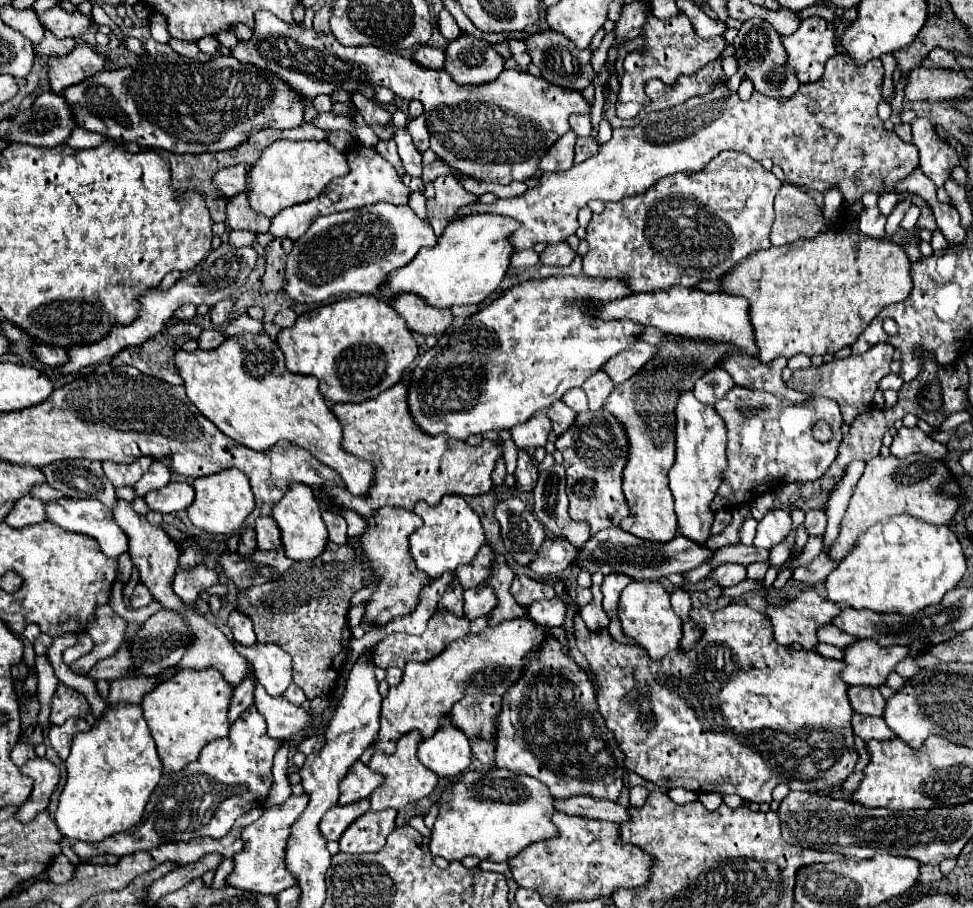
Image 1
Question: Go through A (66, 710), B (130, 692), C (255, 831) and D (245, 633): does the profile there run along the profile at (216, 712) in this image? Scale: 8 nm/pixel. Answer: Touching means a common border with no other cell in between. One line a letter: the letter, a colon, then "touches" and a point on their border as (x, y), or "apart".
A: apart
B: touches (147, 692)
C: apart
D: apart

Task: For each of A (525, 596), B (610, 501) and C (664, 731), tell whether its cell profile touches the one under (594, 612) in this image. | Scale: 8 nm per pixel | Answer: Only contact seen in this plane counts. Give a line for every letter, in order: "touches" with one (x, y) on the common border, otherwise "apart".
A: apart
B: apart
C: touches (588, 624)

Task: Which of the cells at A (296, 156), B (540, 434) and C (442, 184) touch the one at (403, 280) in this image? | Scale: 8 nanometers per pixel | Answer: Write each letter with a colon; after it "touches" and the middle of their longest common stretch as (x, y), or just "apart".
A: apart
B: apart
C: touches (444, 229)

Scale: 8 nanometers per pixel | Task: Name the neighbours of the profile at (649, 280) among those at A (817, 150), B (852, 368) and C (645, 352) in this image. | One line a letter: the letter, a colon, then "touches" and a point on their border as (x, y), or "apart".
A: touches (687, 172)
B: apart
C: apart

